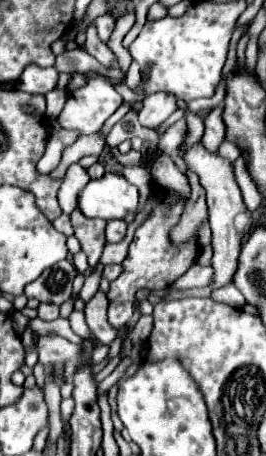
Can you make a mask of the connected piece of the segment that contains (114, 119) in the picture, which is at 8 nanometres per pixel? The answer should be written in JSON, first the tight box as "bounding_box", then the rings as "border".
{"bounding_box":[99,102,142,138],"border":[[[124,102],[117,110],[116,112],[106,120],[106,122],[104,123],[103,127],[101,128],[101,130],[99,131],[99,133],[101,135],[103,135],[105,138],[107,137],[107,135],[110,133],[110,131],[112,130],[112,127],[118,122],[120,121],[120,119],[125,116],[129,110],[131,109],[135,109],[137,111],[140,111],[142,108],[142,103],[141,102],[137,102],[137,104],[129,104]]]}

